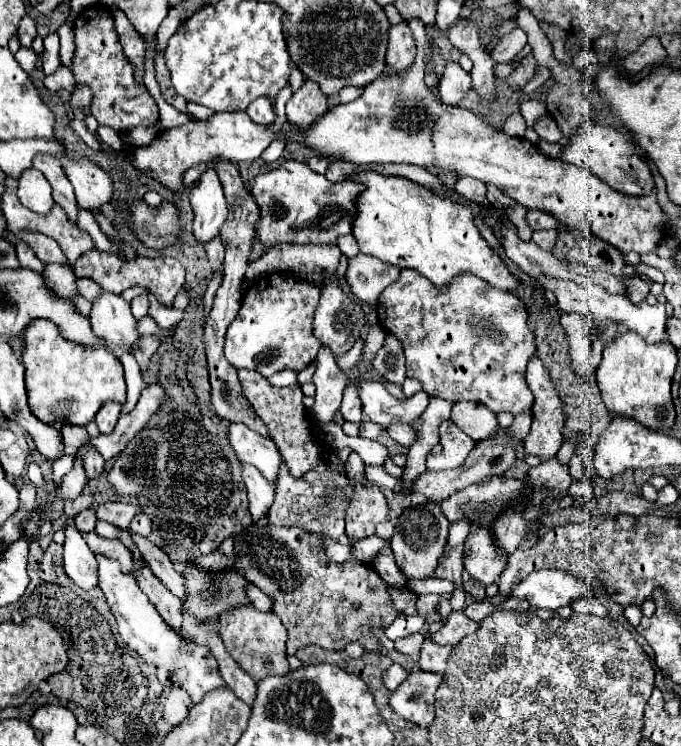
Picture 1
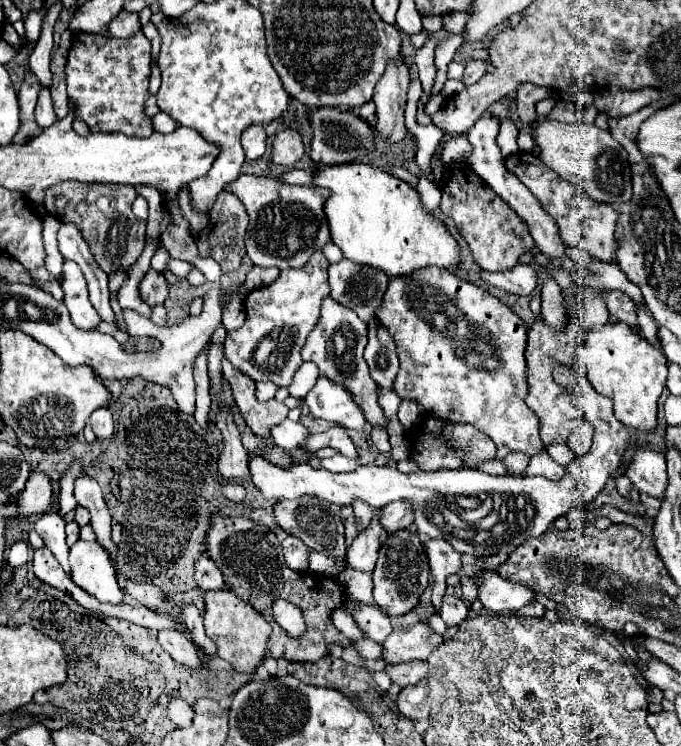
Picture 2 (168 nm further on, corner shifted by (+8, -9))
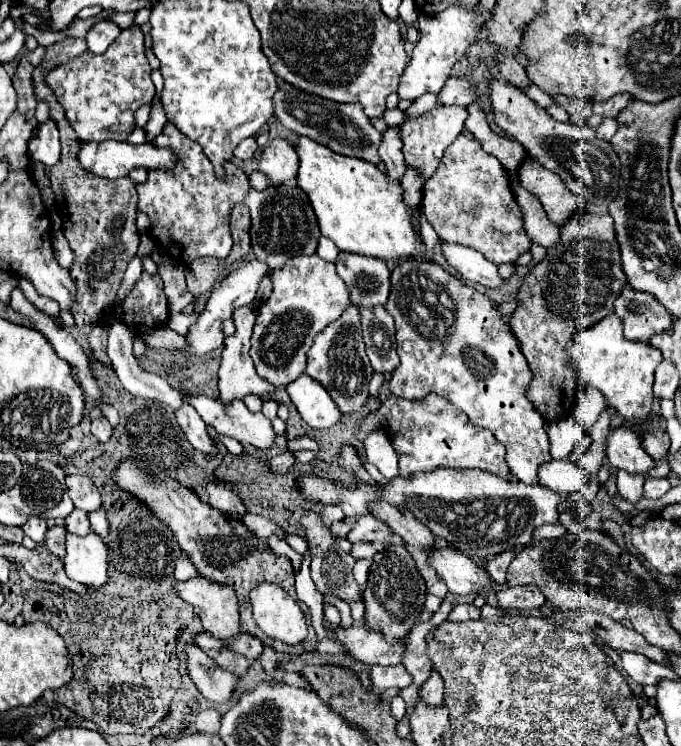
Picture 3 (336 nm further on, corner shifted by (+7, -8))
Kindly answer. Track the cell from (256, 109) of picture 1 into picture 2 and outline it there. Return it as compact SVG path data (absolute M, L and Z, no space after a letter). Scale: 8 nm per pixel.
M255 123L247 127L247 131L241 137L241 145L245 149L247 159L259 159L265 153L265 129L263 125Z

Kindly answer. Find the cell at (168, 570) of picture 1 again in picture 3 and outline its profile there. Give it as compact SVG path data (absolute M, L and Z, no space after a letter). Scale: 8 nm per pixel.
M222 648L222 650L218 652L218 656L212 656L212 660L214 660L220 668L224 668L224 670L228 670L228 672L234 672L234 674L244 674L246 668L250 666L250 660L248 660L248 658L240 656L240 654L234 652L234 650L228 650L228 648Z

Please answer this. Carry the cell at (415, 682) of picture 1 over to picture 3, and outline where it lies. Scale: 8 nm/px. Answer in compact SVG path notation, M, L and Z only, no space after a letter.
M432 670L430 678L420 686L420 700L428 706L442 706L442 692L444 692L444 682L438 672Z

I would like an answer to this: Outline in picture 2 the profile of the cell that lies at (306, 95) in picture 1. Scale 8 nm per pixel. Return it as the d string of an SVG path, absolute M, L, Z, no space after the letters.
M289 125L287 129L279 131L273 137L273 151L271 161L277 165L295 165L303 157L303 141L295 125Z

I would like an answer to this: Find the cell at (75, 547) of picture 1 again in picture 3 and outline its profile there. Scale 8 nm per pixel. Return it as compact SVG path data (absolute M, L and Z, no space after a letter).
M30 518L24 526L22 526L24 534L30 536L34 542L36 540L44 540L44 534L48 532L48 524L42 518Z

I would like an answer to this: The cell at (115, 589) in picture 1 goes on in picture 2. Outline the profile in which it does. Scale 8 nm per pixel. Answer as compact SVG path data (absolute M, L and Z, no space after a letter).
M79 539L69 551L69 563L73 583L89 595L109 603L123 601L123 591L119 589L109 553L97 541L87 543Z

